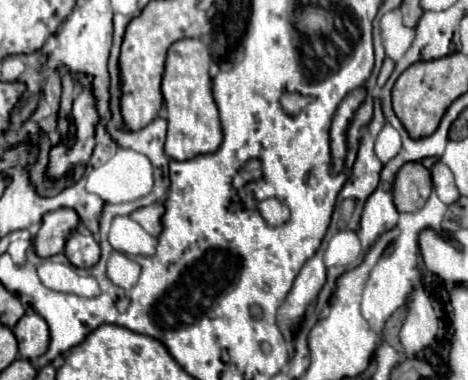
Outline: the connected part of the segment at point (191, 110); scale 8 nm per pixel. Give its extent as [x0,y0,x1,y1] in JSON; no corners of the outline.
[163,38,223,162]

